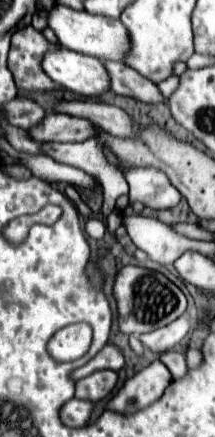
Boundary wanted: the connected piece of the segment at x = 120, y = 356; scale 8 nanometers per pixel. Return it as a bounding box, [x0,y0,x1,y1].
[72,343,126,379]

